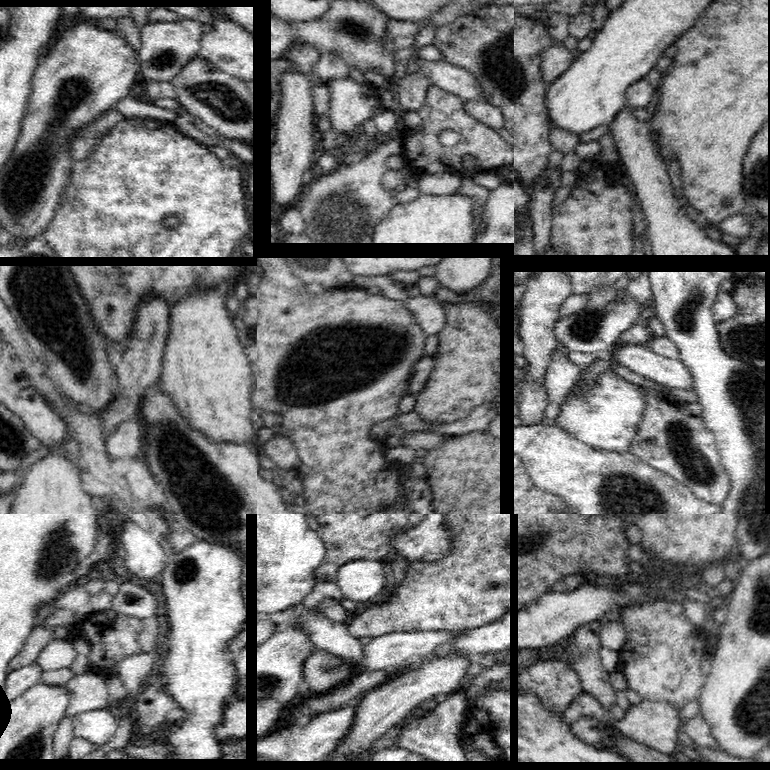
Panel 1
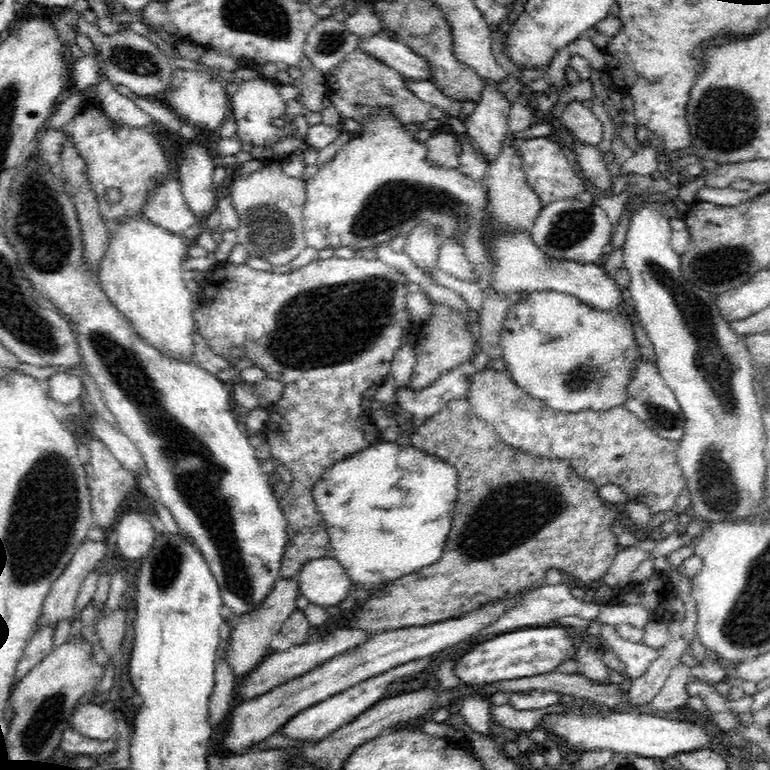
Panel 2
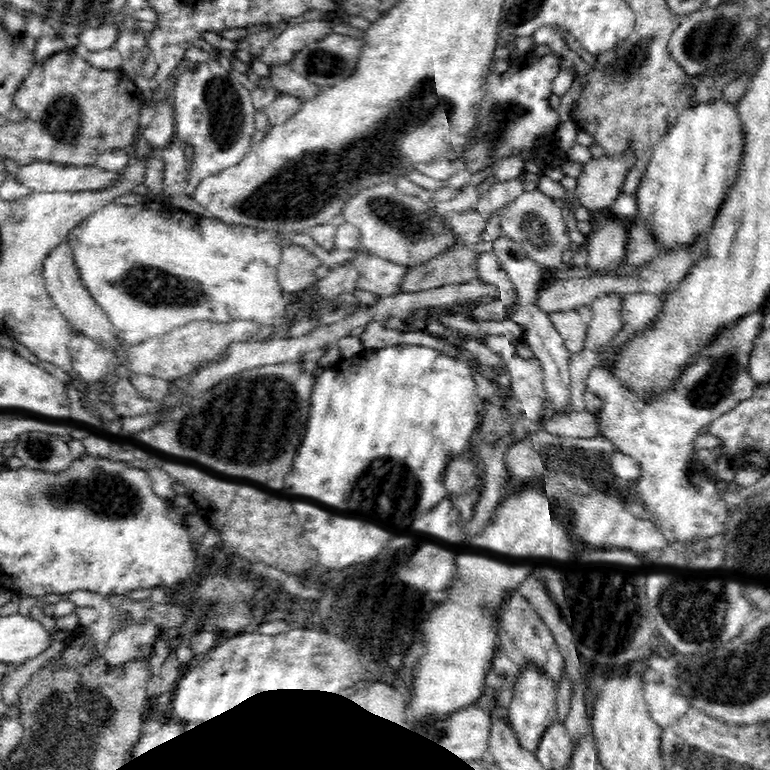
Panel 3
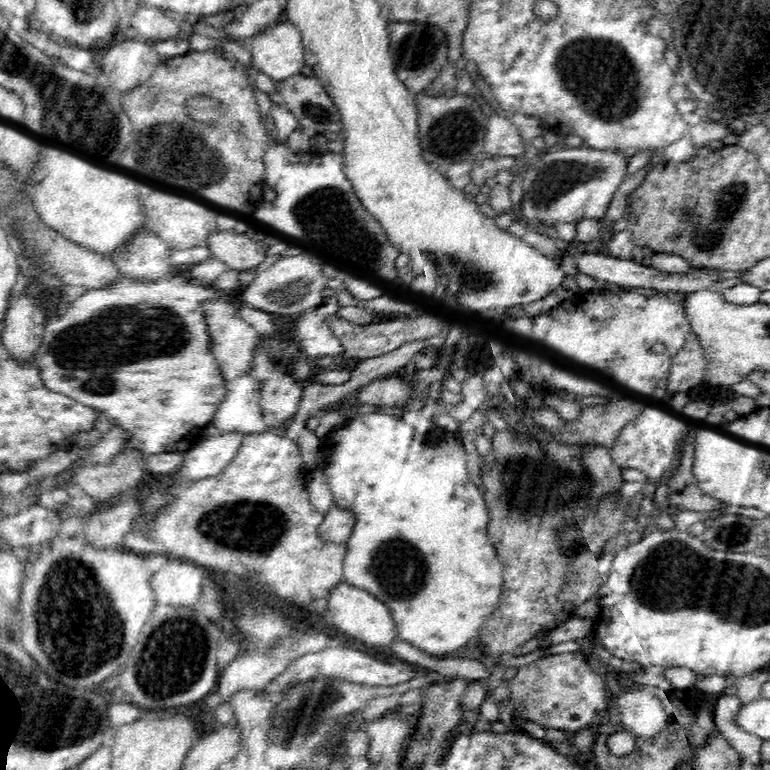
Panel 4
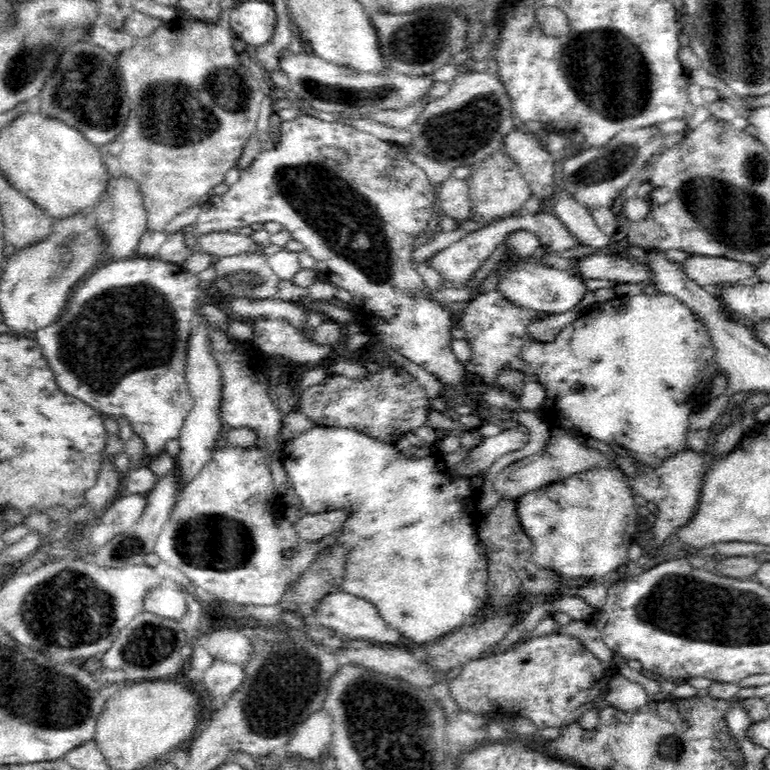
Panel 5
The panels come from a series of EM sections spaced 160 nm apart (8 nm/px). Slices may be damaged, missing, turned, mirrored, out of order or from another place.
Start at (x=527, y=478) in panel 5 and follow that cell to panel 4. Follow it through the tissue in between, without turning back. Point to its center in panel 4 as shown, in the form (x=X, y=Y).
(x=601, y=425)

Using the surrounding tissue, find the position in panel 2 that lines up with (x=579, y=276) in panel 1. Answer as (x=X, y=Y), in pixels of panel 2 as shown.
(x=540, y=205)

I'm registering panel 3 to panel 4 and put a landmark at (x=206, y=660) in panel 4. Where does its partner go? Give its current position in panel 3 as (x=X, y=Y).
(x=572, y=593)

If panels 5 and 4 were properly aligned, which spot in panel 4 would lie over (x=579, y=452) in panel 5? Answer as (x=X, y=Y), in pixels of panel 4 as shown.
(x=565, y=421)

